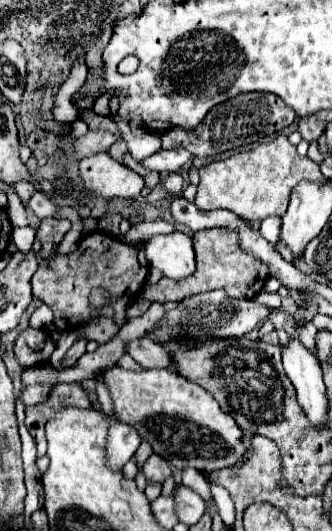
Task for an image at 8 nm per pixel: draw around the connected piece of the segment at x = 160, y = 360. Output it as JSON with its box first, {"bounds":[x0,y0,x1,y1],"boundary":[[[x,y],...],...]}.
{"bounds":[129,336,175,370],"boundary":[[[143,336],[137,340],[133,340],[129,344],[129,356],[133,356],[133,360],[137,360],[145,370],[151,368],[171,368],[175,370],[175,360],[171,352],[165,352],[165,348],[157,342],[153,342],[149,336]]]}

